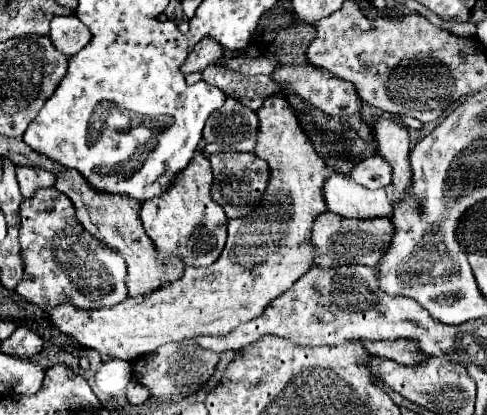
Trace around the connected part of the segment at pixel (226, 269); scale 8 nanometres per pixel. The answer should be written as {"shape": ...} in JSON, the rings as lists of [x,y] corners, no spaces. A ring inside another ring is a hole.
{"shape":[[[282,94],[268,96],[258,110],[260,132],[256,154],[268,162],[270,166],[270,184],[266,188],[264,200],[258,208],[254,208],[248,216],[236,218],[228,222],[228,242],[224,246],[222,256],[206,268],[186,268],[184,276],[170,286],[162,286],[146,296],[126,298],[124,302],[110,306],[110,308],[74,308],[72,304],[58,304],[54,308],[44,308],[46,318],[52,328],[60,330],[62,334],[76,338],[78,344],[92,348],[104,356],[116,356],[122,360],[134,360],[146,352],[154,352],[160,344],[178,342],[196,336],[226,336],[242,322],[250,322],[266,310],[276,296],[288,290],[298,278],[302,278],[314,260],[314,248],[310,246],[312,224],[318,214],[326,212],[326,204],[322,198],[322,186],[326,176],[330,176],[330,168],[326,162],[316,154],[312,142],[300,128],[298,116],[290,106],[288,98]]]}

